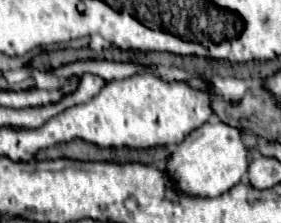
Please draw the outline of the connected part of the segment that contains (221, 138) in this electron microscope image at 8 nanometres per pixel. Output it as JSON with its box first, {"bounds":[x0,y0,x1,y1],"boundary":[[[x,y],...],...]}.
{"bounds":[167,118,249,196],"boundary":[[[213,118],[201,128],[193,130],[185,142],[173,148],[171,158],[167,160],[167,170],[175,178],[177,188],[195,196],[221,196],[241,182],[249,170],[249,150],[243,142],[245,132]]]}

